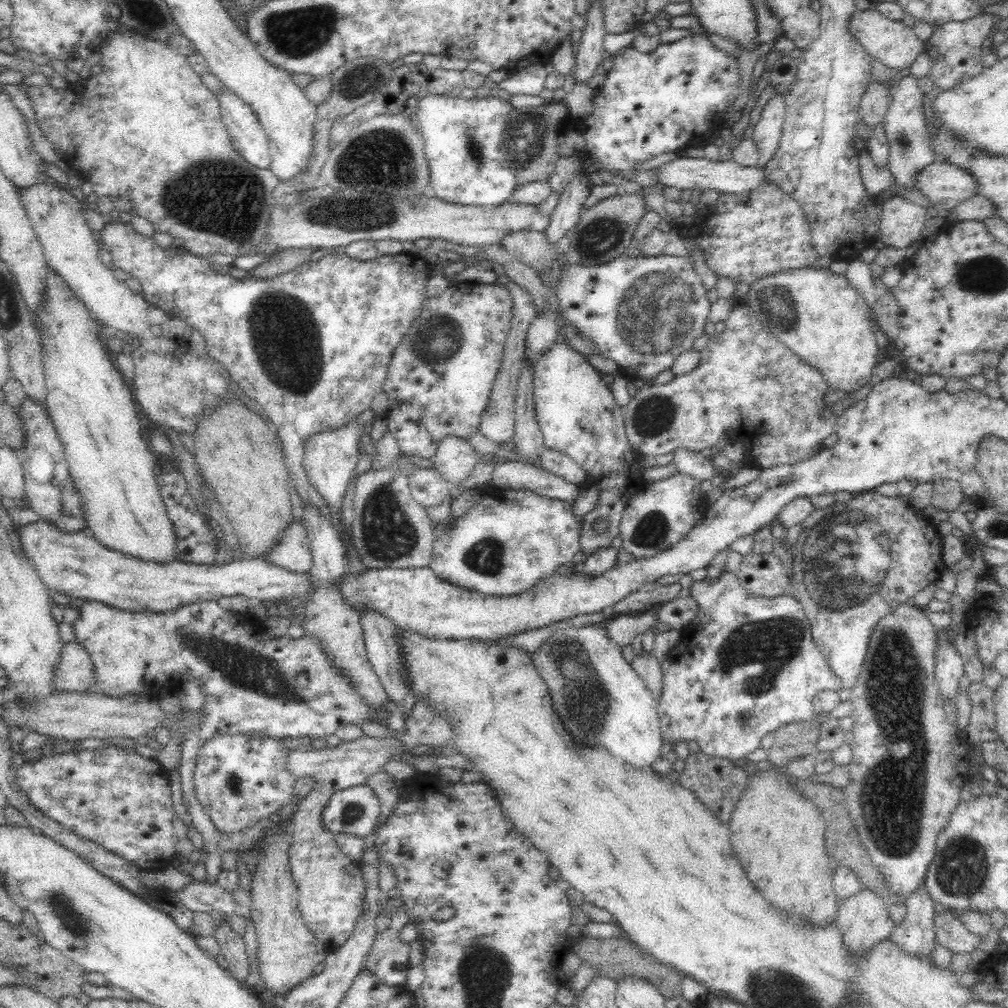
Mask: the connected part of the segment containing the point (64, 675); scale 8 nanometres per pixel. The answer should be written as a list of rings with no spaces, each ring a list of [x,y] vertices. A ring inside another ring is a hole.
[[[64,643],[59,666],[54,674],[58,692],[88,693],[94,684],[94,664],[91,655],[81,644]]]

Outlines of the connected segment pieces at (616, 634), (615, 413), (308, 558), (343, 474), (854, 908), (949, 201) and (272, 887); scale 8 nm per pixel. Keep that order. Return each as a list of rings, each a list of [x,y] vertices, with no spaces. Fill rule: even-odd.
[[[656,605],[641,613],[615,615],[604,624],[606,636],[616,643],[616,646],[631,644],[634,636],[646,631],[655,621],[658,607],[659,605]]]
[[[556,340],[550,352],[540,356],[538,364],[534,364],[533,371],[533,395],[535,404],[535,415],[538,426],[543,434],[543,446],[548,450],[557,450],[560,454],[569,456],[585,472],[586,480],[583,486],[596,486],[600,493],[597,494],[596,504],[586,514],[580,526],[579,551],[586,559],[601,549],[608,549],[613,546],[614,540],[620,535],[620,524],[624,514],[624,508],[628,500],[642,492],[646,488],[646,480],[642,477],[639,464],[639,457],[634,454],[626,436],[626,429],[623,419],[623,412],[620,405],[616,403],[610,385],[600,379],[600,372],[596,371],[583,354],[570,348],[567,343]],[[604,518],[611,524],[610,529],[599,534],[594,530],[594,520]]]
[[[295,518],[293,526],[264,560],[294,572],[308,573],[312,570],[313,557],[302,521]]]
[[[372,409],[365,410],[356,418],[350,420],[348,424],[344,424],[338,430],[328,430],[316,436],[310,436],[304,444],[303,467],[306,471],[308,482],[318,492],[322,502],[333,508],[338,515],[342,515],[344,510],[344,498],[348,492],[350,480],[355,476],[354,470],[358,464],[357,444],[358,439],[364,434],[364,424],[373,422],[378,415]]]
[[[862,888],[852,896],[839,901],[834,922],[842,932],[844,945],[852,957],[865,955],[878,941],[890,937],[896,925],[889,913],[890,901],[883,900],[870,889]]]
[[[937,160],[934,164],[930,164],[925,172],[920,174],[917,189],[928,197],[931,206],[937,210],[952,211],[958,204],[962,204],[964,200],[978,195],[979,183],[977,179],[964,168],[950,162]]]
[[[279,820],[279,832],[263,844],[264,854],[258,864],[255,878],[252,878],[251,920],[257,933],[258,950],[255,958],[258,964],[260,982],[273,995],[286,997],[290,990],[300,986],[304,980],[314,976],[314,967],[325,962],[326,945],[318,940],[301,921],[298,908],[298,893],[289,872],[287,850],[291,833],[282,833],[286,820]]]

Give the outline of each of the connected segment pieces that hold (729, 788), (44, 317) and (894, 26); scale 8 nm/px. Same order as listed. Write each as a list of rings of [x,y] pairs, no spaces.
[[[702,751],[691,753],[685,759],[685,767],[680,772],[679,783],[691,790],[716,818],[728,824],[734,805],[738,804],[742,796],[748,776],[744,773],[745,763],[730,760],[729,758],[712,757]]]
[[[51,268],[48,270],[48,278],[46,278],[46,302],[42,304],[38,314],[37,318],[43,323],[42,332],[39,333],[39,336],[40,346],[42,346],[42,359],[44,359],[44,375],[46,375],[46,410],[62,443],[65,459],[68,463],[69,479],[73,484],[73,489],[78,493],[79,498],[82,499],[83,508],[85,508],[83,510],[84,522],[86,522],[84,532],[98,540],[102,547],[106,547],[110,551],[116,551],[124,556],[132,557],[132,559],[138,559],[142,563],[164,565],[179,561],[175,527],[168,517],[166,503],[164,503],[164,497],[162,497],[160,487],[158,487],[158,470],[156,470],[158,466],[156,466],[154,454],[149,448],[148,440],[142,435],[142,424],[140,424],[139,415],[141,411],[137,410],[138,408],[132,399],[132,394],[128,387],[126,387],[125,376],[119,370],[116,363],[113,363],[108,358],[108,349],[100,334],[101,325],[97,320],[93,319],[91,312],[88,312],[82,302],[75,297],[75,294],[69,289],[64,279]]]
[[[856,8],[850,20],[850,34],[861,42],[862,48],[870,54],[870,57],[882,62],[889,70],[903,71],[914,65],[914,62],[926,52],[926,42],[918,39],[913,28],[906,26],[902,21],[882,16],[875,8],[872,10]]]

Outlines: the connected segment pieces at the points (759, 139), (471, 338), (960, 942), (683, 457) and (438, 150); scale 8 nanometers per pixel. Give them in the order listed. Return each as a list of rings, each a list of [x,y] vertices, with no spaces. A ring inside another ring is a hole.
[[[775,93],[760,112],[760,120],[755,124],[752,139],[760,151],[760,160],[756,165],[764,165],[772,156],[781,137],[786,117],[785,94]]]
[[[460,282],[458,284],[450,284],[444,293],[435,299],[428,298],[422,311],[422,315],[416,323],[412,324],[410,332],[404,336],[404,340],[398,344],[398,348],[396,348],[396,352],[392,356],[392,362],[390,362],[390,368],[388,368],[388,378],[384,382],[383,391],[386,392],[389,398],[388,410],[385,412],[384,417],[388,419],[387,428],[396,437],[402,453],[408,457],[420,458],[422,456],[422,458],[432,459],[436,454],[437,445],[442,442],[442,438],[455,436],[456,438],[468,441],[472,436],[479,433],[480,420],[484,410],[486,410],[486,406],[488,406],[488,402],[490,402],[493,384],[500,372],[504,358],[503,352],[513,320],[513,300],[505,287],[496,283]]]
[[[946,910],[940,917],[934,916],[935,940],[953,954],[970,954],[982,938],[974,936],[960,922],[958,914]]]
[[[678,448],[674,450],[673,463],[677,467],[677,472],[685,474],[704,482],[706,480],[712,480],[716,474],[719,474],[720,470],[711,463],[711,459],[702,456],[700,452],[692,452],[685,448]]]
[[[426,94],[424,98],[420,98],[418,102],[418,110],[416,110],[416,120],[421,127],[421,133],[424,138],[424,150],[426,150],[426,156],[428,156],[428,162],[430,162],[431,173],[431,185],[434,190],[434,195],[445,201],[461,204],[461,205],[478,205],[484,208],[493,208],[505,202],[507,196],[512,194],[514,187],[517,186],[515,171],[510,166],[510,158],[507,152],[507,147],[503,139],[503,128],[510,112],[514,110],[511,103],[506,99],[496,98],[496,96],[490,96],[488,98],[461,98],[458,96],[451,96],[450,94]]]

